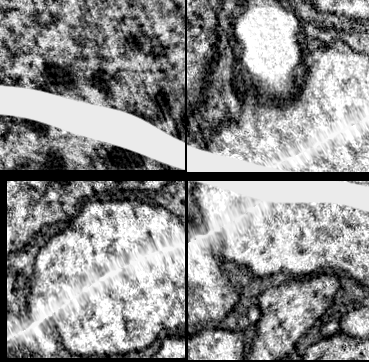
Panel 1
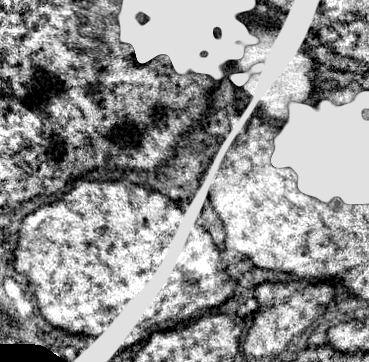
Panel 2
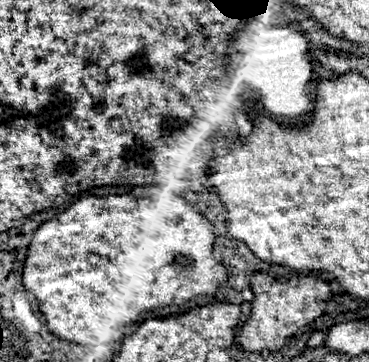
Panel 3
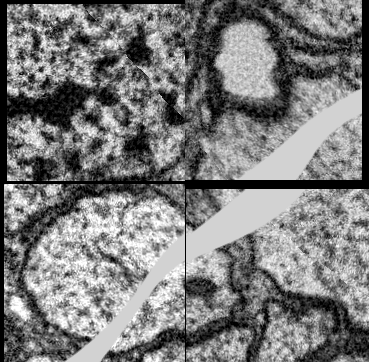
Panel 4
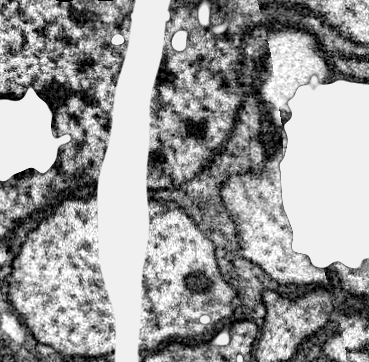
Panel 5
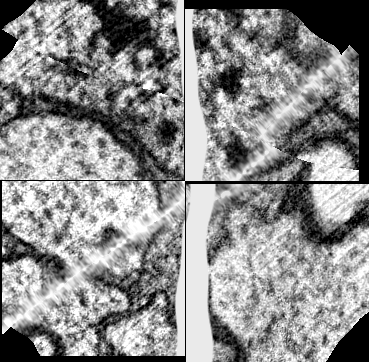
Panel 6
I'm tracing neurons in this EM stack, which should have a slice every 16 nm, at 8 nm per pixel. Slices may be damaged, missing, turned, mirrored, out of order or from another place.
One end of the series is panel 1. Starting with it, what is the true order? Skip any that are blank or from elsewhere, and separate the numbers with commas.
1, 2, 3, 4, 5, 6

